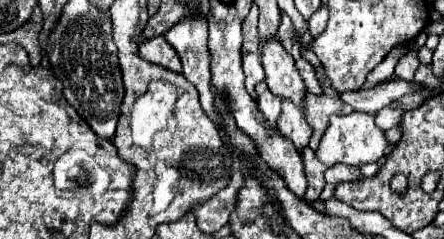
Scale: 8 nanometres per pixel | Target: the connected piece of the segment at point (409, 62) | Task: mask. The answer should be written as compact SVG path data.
M411 49L409 53L405 53L405 55L399 59L399 63L397 63L397 67L395 67L395 75L397 75L399 79L411 81L413 75L415 75L415 71L417 71L417 67L419 67L417 49Z

